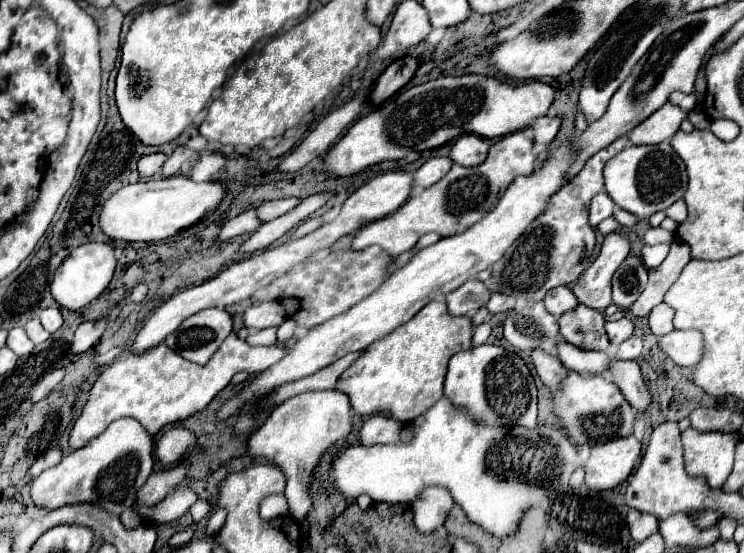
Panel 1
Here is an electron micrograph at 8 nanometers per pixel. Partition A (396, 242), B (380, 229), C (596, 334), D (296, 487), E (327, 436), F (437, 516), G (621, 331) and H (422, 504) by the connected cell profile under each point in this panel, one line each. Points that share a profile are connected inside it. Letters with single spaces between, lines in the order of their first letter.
A B
C
D E
F H
G

